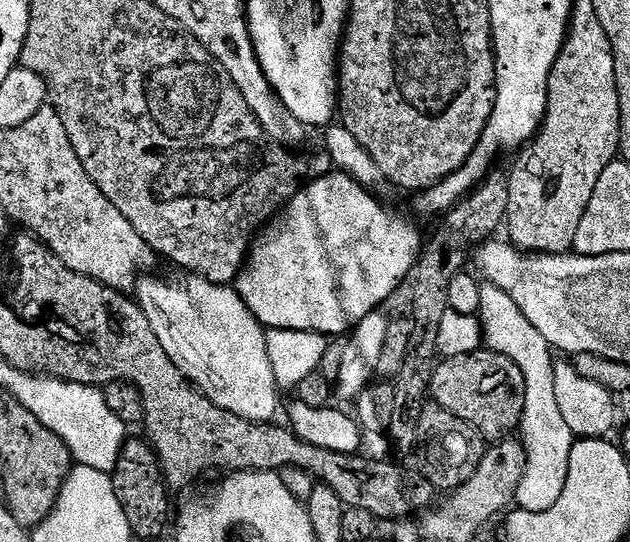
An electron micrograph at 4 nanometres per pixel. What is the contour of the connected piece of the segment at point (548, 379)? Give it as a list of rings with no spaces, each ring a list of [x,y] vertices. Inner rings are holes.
[[[483,282],[480,285],[481,309],[478,317],[449,311],[444,315],[440,331],[438,352],[443,358],[463,356],[481,348],[482,331],[485,346],[516,361],[524,373],[528,410],[524,413],[519,427],[522,443],[526,451],[524,478],[517,490],[517,506],[528,512],[544,512],[556,505],[568,477],[568,465],[571,461],[571,449],[576,436],[565,424],[557,404],[555,385],[555,358],[550,343],[537,332],[528,317],[521,312],[510,294],[505,293],[494,283]],[[480,323],[482,323],[482,329]]]

